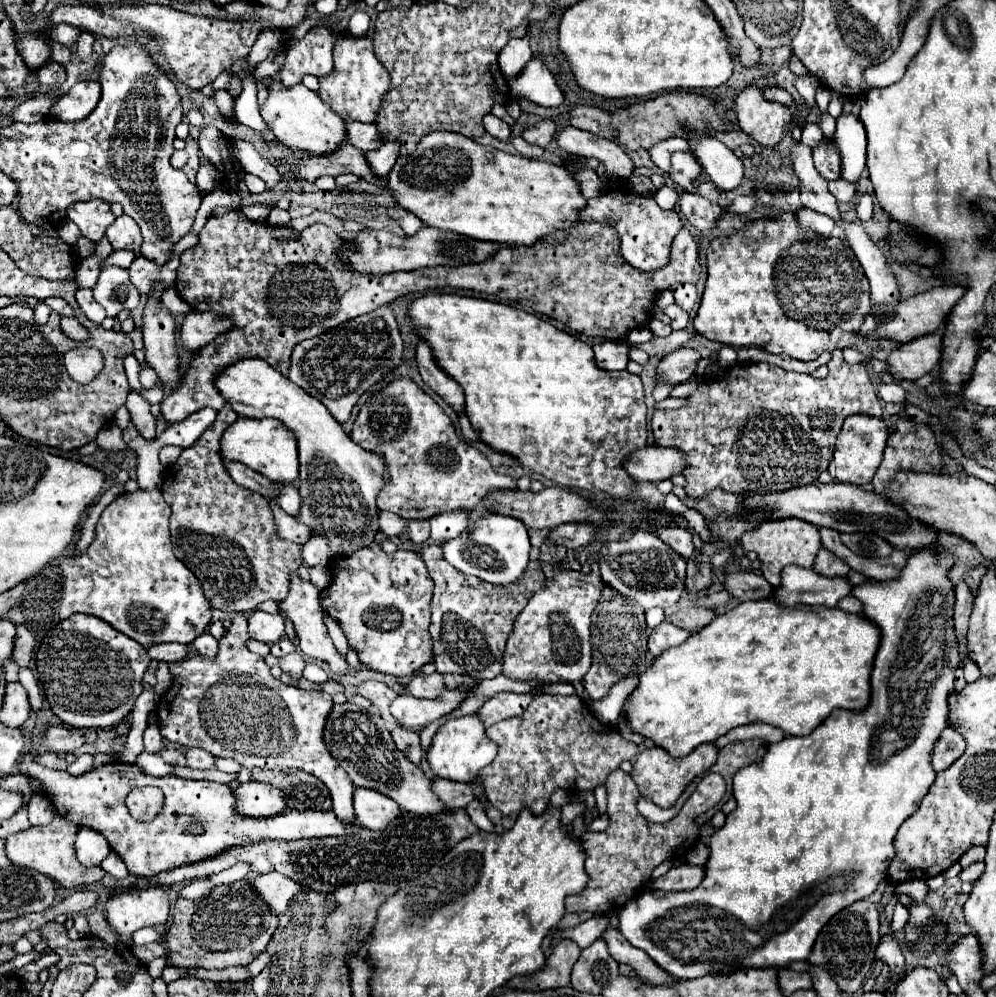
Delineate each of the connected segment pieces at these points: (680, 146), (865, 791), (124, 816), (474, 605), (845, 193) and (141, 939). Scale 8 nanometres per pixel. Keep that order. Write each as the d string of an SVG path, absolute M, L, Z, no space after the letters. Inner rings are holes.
M668 138L660 144L654 146L654 150L648 150L652 162L662 170L662 172L670 172L670 158L674 152L690 152L694 156L694 152L690 150L690 144L684 138Z
M920 550L914 552L902 570L902 576L898 580L890 582L864 582L852 590L852 594L864 604L864 616L872 620L880 630L882 630L882 642L876 654L874 670L872 670L872 700L866 710L862 712L850 712L850 710L834 710L822 726L818 726L812 734L808 736L788 736L782 742L770 744L766 756L752 766L746 766L744 770L738 770L734 776L734 798L736 798L736 810L726 816L726 824L710 838L710 858L706 862L706 876L702 884L690 892L680 892L680 894L668 894L662 890L648 890L642 892L640 896L632 898L618 914L618 930L622 936L636 948L644 950L662 970L672 974L678 980L692 980L706 976L706 964L710 966L708 974L730 974L738 972L744 968L786 968L794 960L806 960L818 932L822 926L842 908L850 906L852 902L868 898L876 886L886 878L886 866L894 856L892 840L902 826L906 818L910 818L924 794L930 788L930 782L934 782L934 768L930 766L930 750L934 742L938 740L942 728L948 726L948 694L950 690L954 692L954 670L960 664L958 656L958 646L956 646L956 636L954 636L954 624L952 624L952 608L954 608L954 588L946 578L946 572L952 568L954 556L948 552L930 552L930 550ZM764 936L760 942L754 938Z
M30 746L26 756L20 760L20 772L26 776L34 776L42 782L42 792L48 794L58 814L66 820L98 830L104 834L114 852L124 860L130 874L136 876L154 876L158 872L168 872L176 866L196 862L208 856L216 856L230 846L240 846L246 842L258 840L300 840L300 838L326 838L326 836L342 836L354 830L360 830L360 824L342 824L342 820L334 814L334 810L318 812L318 810L286 810L270 820L246 820L236 816L234 812L234 792L228 784L206 782L206 780L184 780L178 776L154 778L144 774L134 764L110 762L106 766L92 768L82 776L70 776L68 772L50 770L34 762L34 752L38 746ZM136 786L160 786L164 792L164 812L150 824L136 822L124 800L130 790ZM190 816L202 820L206 824L206 832L202 836L186 836L184 826L190 822Z
M432 556L426 564L434 580L430 634L434 640L434 664L438 672L470 674L478 680L498 676L502 672L502 654L508 634L512 632L512 622L534 596L538 586L542 586L542 580L546 582L546 578L540 572L528 572L518 582L494 586L482 582L480 578L466 576L454 566L448 566L448 562L442 556Z
M838 178L838 180L828 182L828 190L836 196L838 202L850 202L852 196L856 194L856 184L846 182L844 178Z
M142 928L132 938L134 938L134 944L150 944L150 942L158 940L160 934L156 930L152 930L152 928Z

